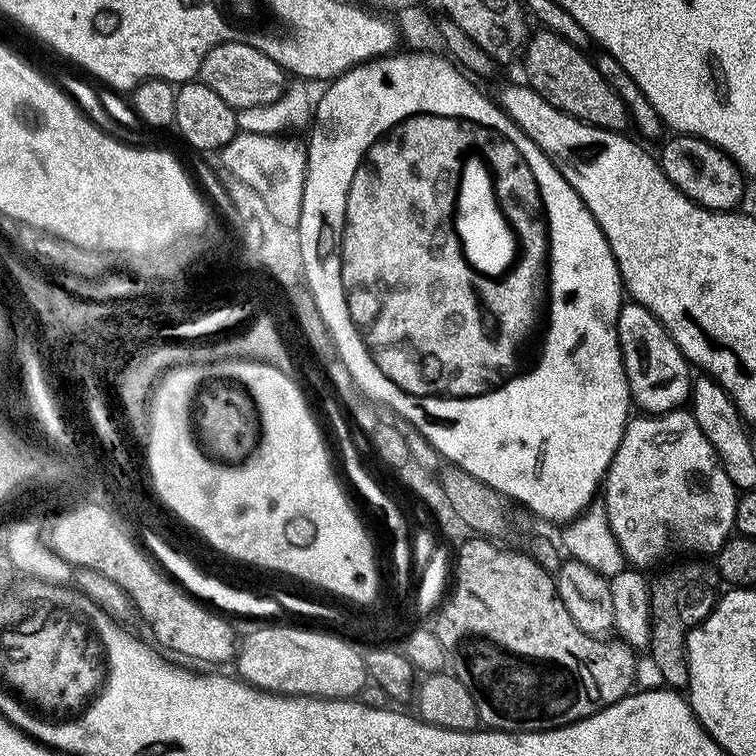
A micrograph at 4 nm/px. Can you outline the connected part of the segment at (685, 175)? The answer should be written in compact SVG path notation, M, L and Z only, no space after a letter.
M672 134L669 137L669 140L661 146L660 152L658 151L660 168L666 174L666 178L670 178L670 182L674 182L674 186L679 192L686 194L694 203L700 204L704 208L710 208L714 212L726 212L735 209L736 203L744 196L746 176L742 169L732 161L732 158L715 144L708 144L704 140L699 140L697 136Z

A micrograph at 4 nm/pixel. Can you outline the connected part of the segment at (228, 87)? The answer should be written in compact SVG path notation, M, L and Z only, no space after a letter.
M221 40L218 46L211 48L202 58L198 80L210 86L210 90L214 90L222 102L239 110L250 106L266 106L277 100L286 87L284 76L285 69L274 62L274 58L262 54L262 50L237 40Z

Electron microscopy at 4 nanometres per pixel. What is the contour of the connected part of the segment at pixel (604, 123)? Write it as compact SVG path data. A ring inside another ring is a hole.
M547 30L533 31L524 45L522 61L528 75L527 87L533 88L543 100L558 110L578 118L583 124L593 124L611 132L624 132L629 127L628 107L599 73L595 63L587 60L581 49L559 34Z

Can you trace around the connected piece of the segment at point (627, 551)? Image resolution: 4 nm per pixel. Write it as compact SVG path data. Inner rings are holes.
M688 410L633 415L602 481L602 503L612 533L624 552L625 561L640 570L648 570L651 564L675 552L692 552L688 554L700 558L719 552L736 527L737 499L738 489L726 478L714 446L710 446Z

